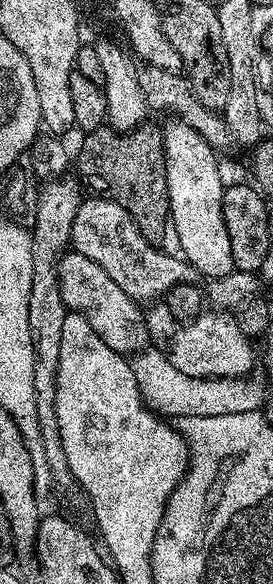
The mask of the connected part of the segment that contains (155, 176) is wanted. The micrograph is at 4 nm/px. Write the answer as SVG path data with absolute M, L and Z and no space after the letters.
M105 125L87 132L80 143L80 152L74 155L74 167L80 170L79 182L85 188L93 187L97 196L122 205L134 225L138 225L142 237L160 245L170 235L164 137L157 128L155 131L148 126L141 125L134 131L114 131Z

